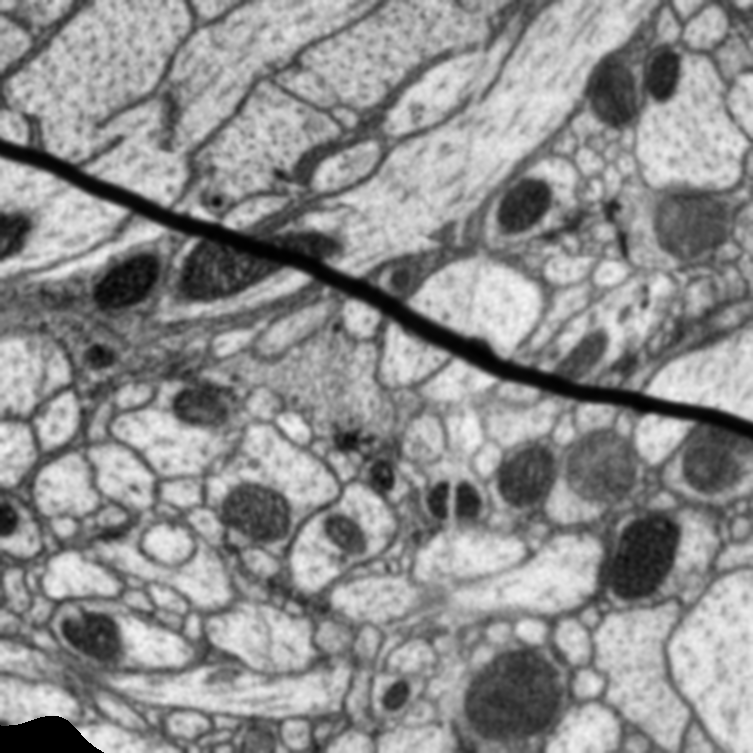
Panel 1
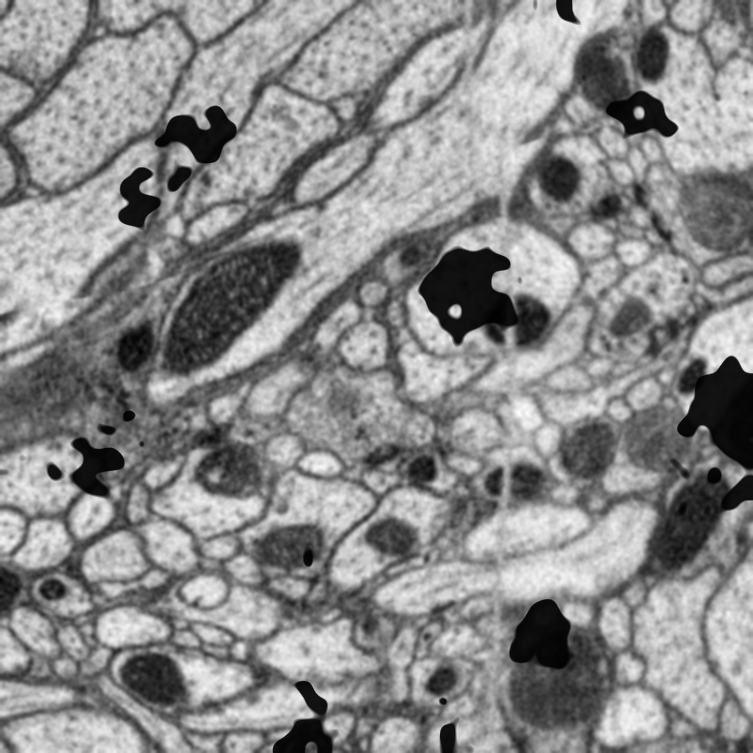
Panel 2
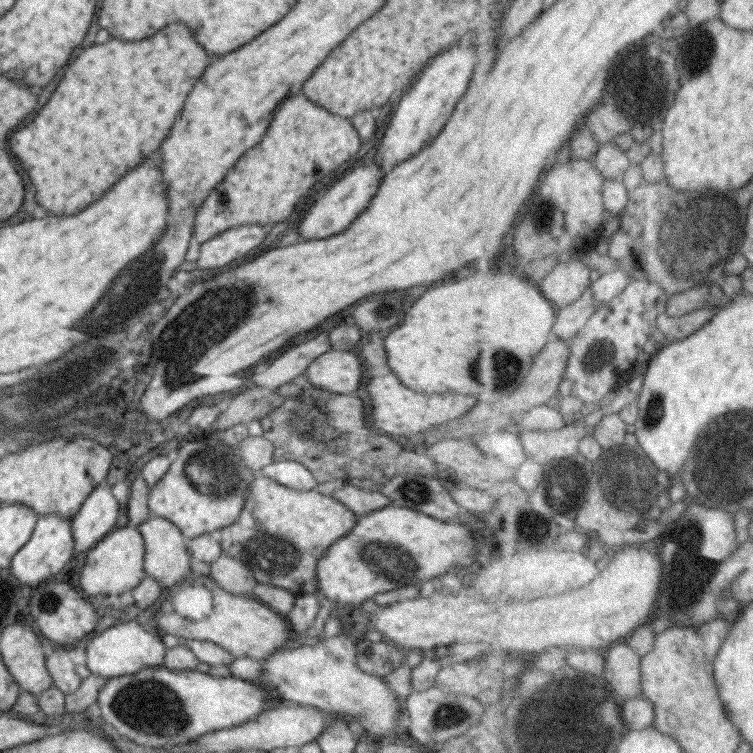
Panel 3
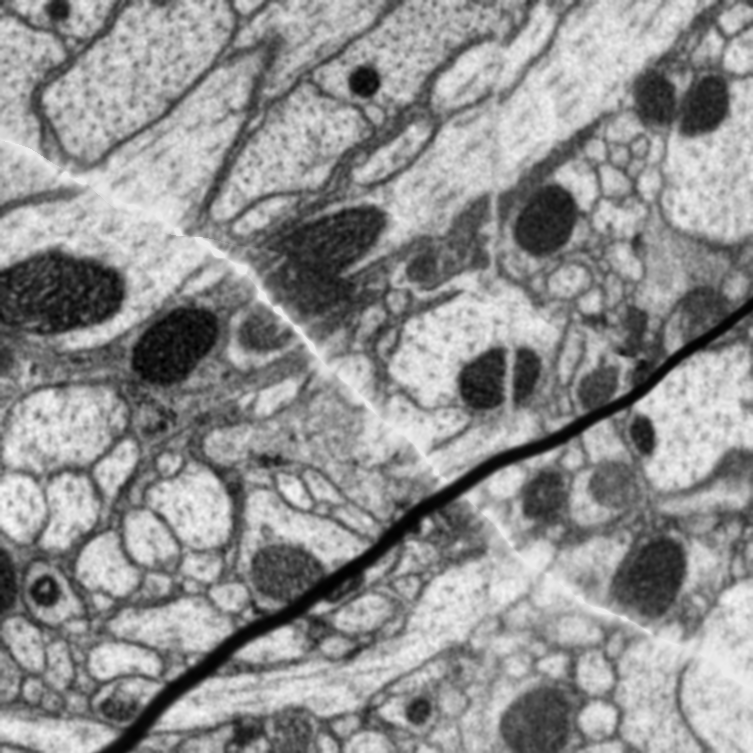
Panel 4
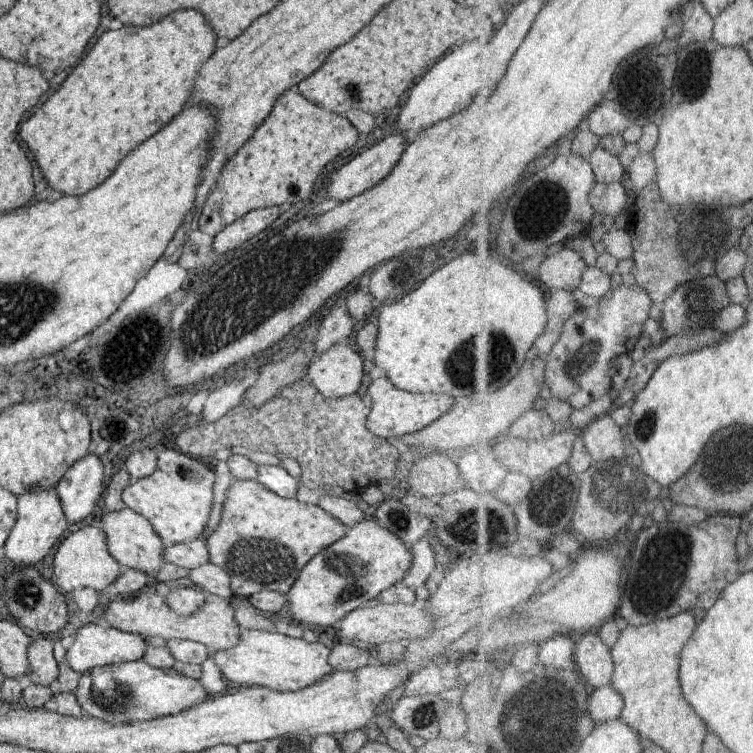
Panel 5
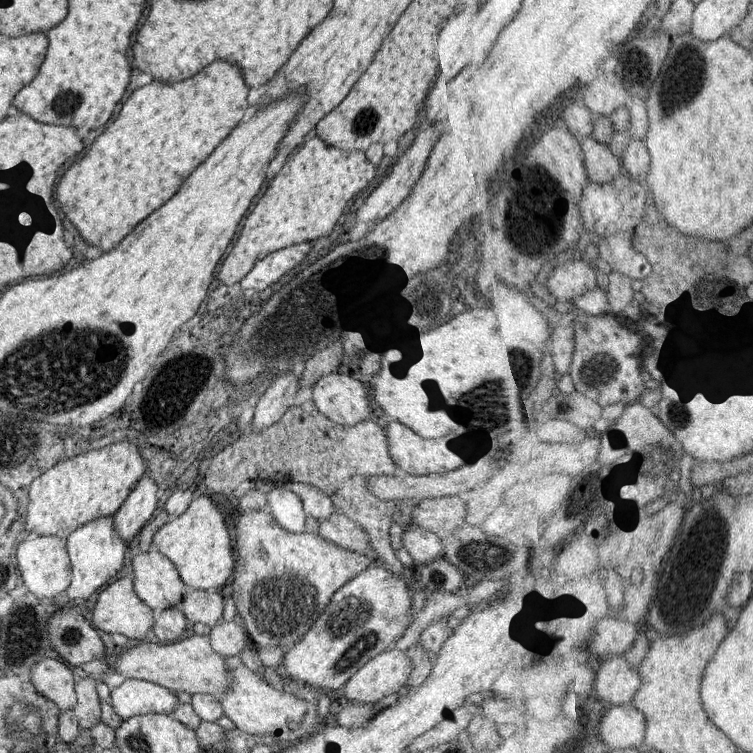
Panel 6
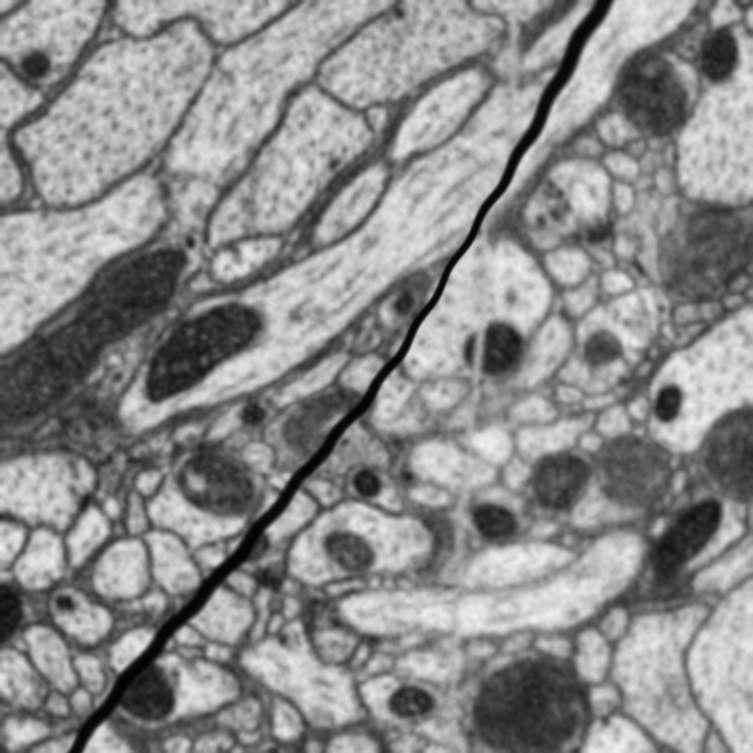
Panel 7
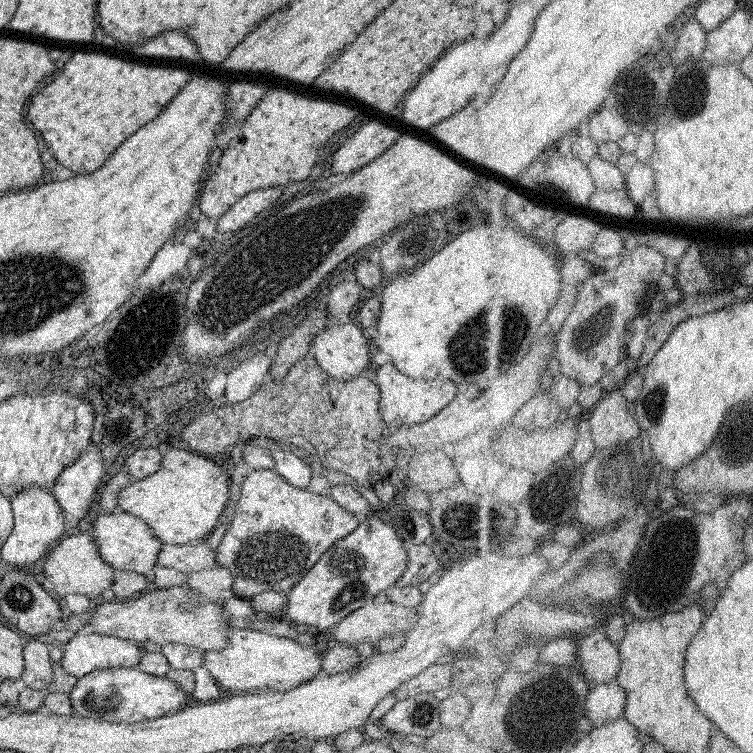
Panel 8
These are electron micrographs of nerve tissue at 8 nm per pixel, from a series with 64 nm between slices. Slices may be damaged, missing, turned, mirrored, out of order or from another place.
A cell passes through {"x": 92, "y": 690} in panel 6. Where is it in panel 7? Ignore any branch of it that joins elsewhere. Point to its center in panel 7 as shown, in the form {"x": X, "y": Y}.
{"x": 90, "y": 666}

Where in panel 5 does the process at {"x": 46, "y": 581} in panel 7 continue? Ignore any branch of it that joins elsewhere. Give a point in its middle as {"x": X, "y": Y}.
{"x": 41, "y": 522}

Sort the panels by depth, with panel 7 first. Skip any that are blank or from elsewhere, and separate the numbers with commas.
7, 3, 2, 1, 5, 8, 4, 6

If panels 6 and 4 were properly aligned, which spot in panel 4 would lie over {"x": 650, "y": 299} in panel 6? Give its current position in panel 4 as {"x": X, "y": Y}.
{"x": 638, "y": 307}

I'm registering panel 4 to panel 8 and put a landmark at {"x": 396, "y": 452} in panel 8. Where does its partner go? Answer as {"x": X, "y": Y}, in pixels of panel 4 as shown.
{"x": 421, "y": 481}

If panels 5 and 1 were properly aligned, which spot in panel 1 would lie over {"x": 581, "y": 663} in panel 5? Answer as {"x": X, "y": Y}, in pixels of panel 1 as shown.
{"x": 556, "y": 643}

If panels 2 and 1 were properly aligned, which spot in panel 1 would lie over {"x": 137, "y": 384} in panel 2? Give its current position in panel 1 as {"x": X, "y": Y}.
{"x": 119, "y": 316}

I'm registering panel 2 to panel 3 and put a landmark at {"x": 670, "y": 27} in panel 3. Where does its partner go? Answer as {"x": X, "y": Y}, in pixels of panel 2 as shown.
{"x": 628, "y": 25}

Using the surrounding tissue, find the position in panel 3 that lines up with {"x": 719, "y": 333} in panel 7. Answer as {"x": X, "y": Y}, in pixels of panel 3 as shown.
{"x": 714, "y": 322}

